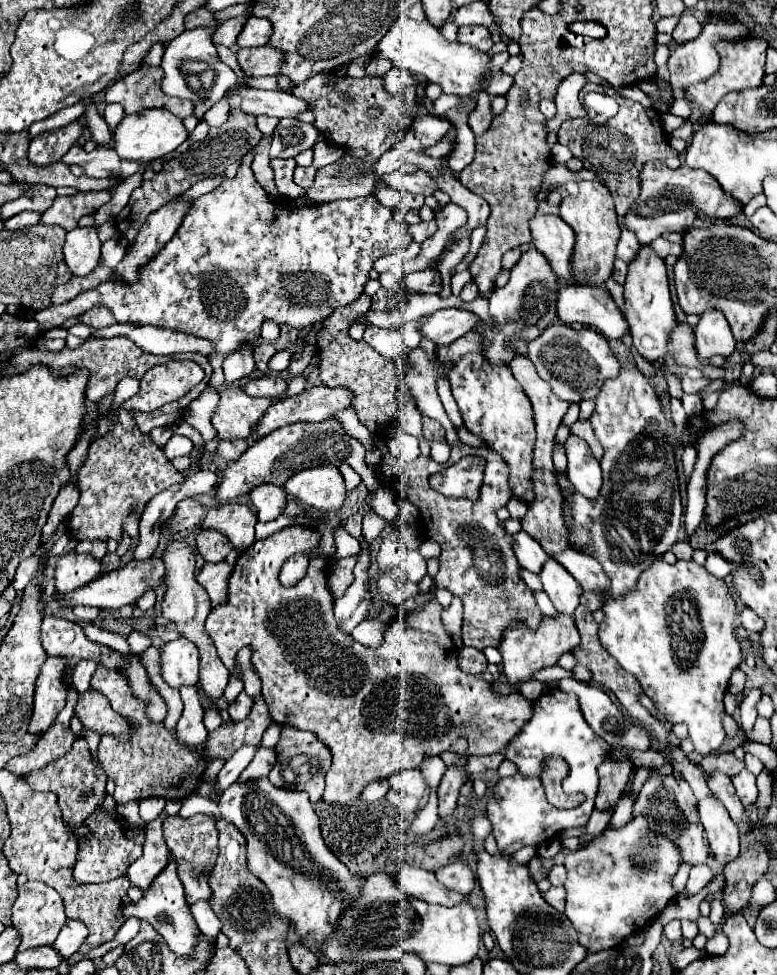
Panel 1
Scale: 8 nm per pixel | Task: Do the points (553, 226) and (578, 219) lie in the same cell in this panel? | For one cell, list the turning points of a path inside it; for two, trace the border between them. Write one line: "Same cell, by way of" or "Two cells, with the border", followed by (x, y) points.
Two cells, with the border (559, 216), (575, 232), (576, 241), (572, 268), (574, 269), (576, 282)

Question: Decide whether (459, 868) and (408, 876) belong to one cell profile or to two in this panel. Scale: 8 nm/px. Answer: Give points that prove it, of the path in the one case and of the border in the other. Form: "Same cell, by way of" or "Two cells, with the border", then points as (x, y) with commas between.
Two cells, with the border (434, 873), (441, 885), (469, 897)

